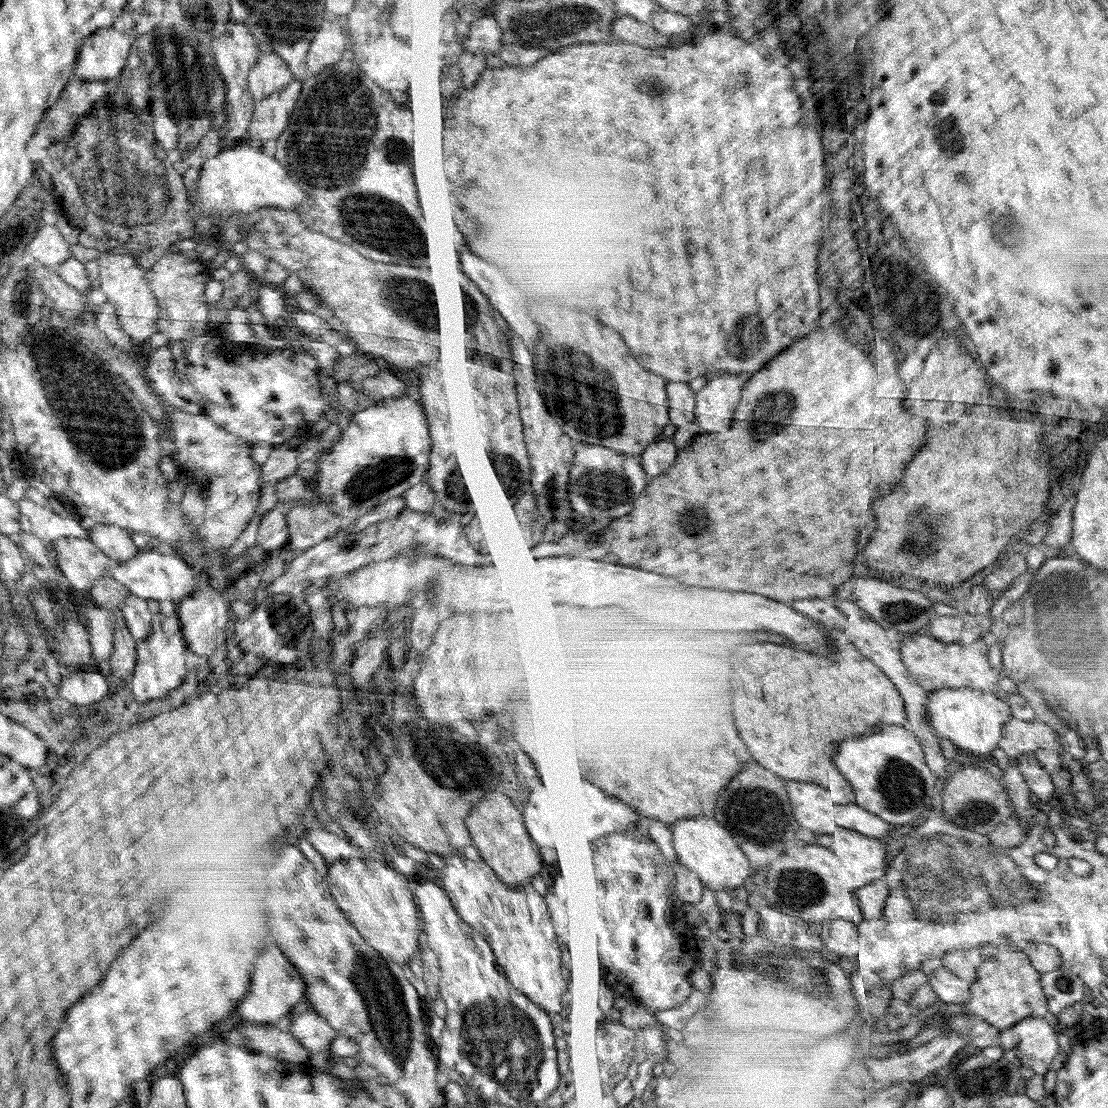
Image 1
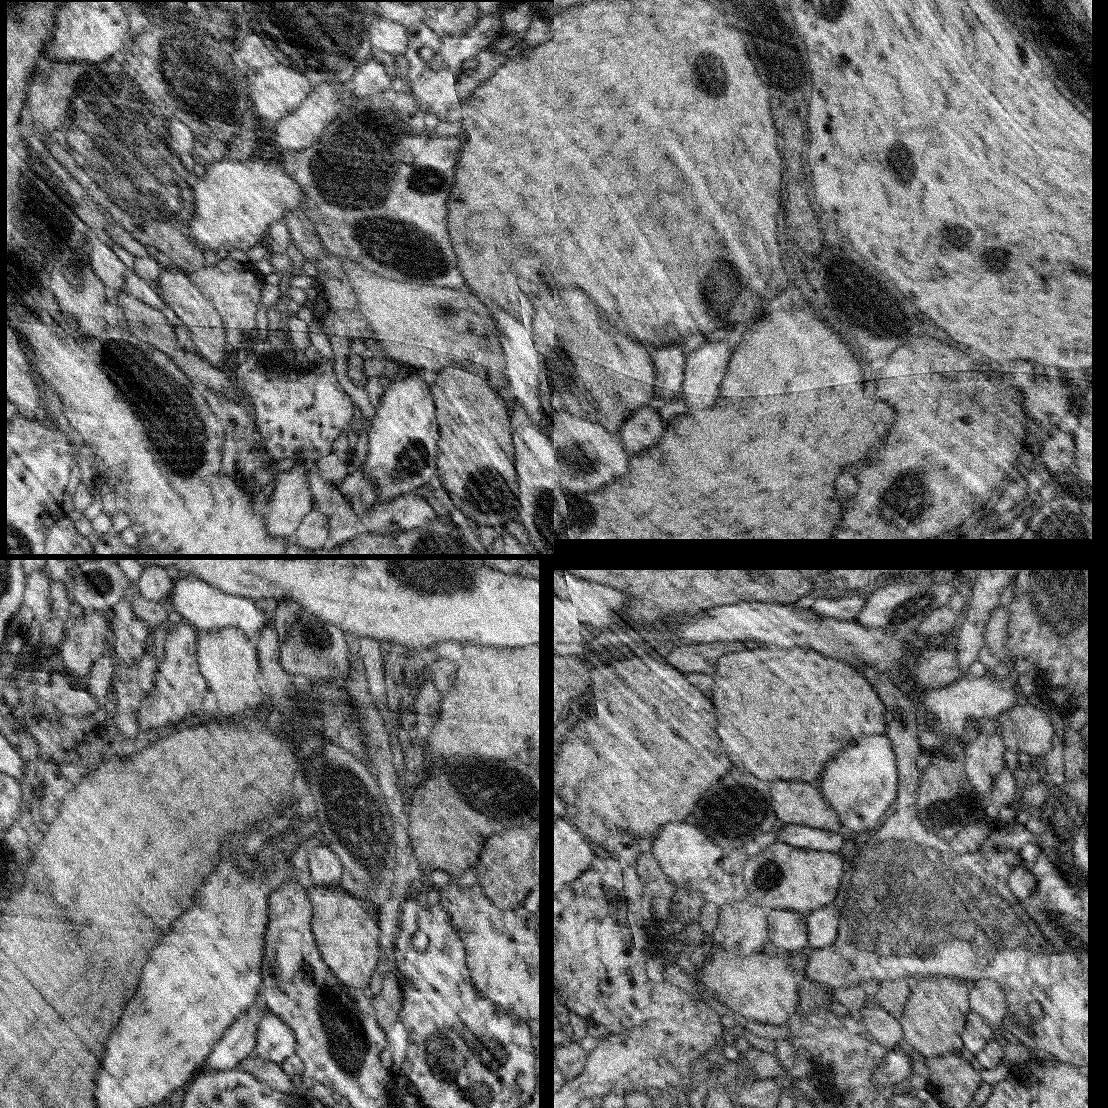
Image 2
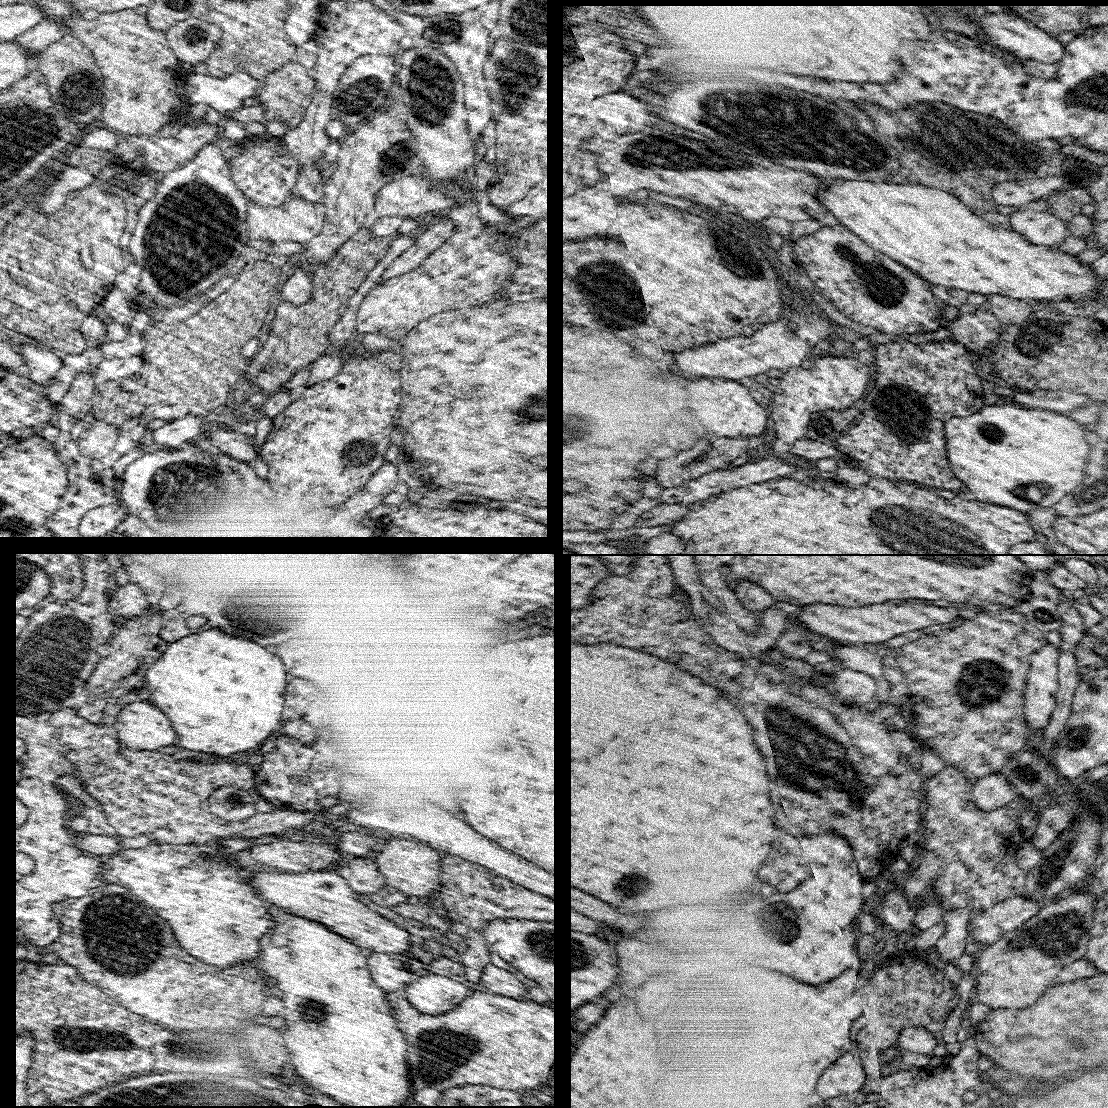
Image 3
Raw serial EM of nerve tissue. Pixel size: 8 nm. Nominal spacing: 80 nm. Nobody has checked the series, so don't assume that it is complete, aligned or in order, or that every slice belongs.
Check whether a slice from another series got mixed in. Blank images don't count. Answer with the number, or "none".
3

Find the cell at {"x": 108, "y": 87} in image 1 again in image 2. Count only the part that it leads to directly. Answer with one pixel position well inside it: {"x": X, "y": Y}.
{"x": 49, "y": 100}

